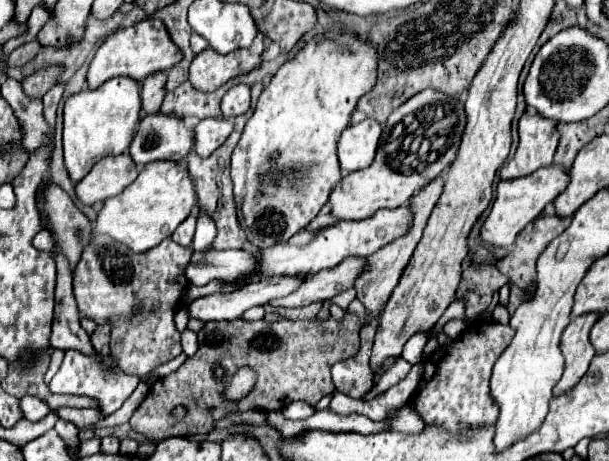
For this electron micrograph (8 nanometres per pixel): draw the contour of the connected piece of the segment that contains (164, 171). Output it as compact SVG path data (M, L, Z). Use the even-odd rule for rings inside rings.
M178 161L148 163L132 185L128 185L120 195L106 199L92 231L110 235L116 241L128 245L132 251L144 253L156 247L162 239L170 237L176 231L176 227L190 215L196 203L198 203L196 187L184 163Z

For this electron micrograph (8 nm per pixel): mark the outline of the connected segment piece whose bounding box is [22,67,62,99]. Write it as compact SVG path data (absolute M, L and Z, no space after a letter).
M48 67L48 69L44 69L44 71L38 71L38 73L30 75L30 77L26 77L26 79L22 81L24 93L26 93L28 97L42 99L42 95L44 95L48 89L54 87L56 77L60 75L60 71L62 71L60 67Z

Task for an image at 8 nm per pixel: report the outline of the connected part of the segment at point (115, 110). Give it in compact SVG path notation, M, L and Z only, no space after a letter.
M130 77L108 79L98 89L82 89L64 103L64 161L72 181L88 175L92 165L106 155L124 153L140 121L140 83Z

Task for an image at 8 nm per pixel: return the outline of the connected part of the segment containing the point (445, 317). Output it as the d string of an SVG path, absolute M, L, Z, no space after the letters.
M455 299L443 313L442 317L438 320L432 331L436 335L442 330L443 326L451 319L461 318L465 319L468 325L470 325L469 319L465 316L465 303L462 300Z

